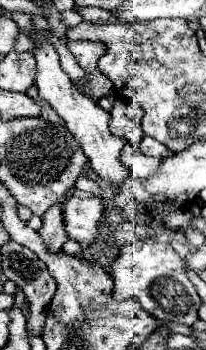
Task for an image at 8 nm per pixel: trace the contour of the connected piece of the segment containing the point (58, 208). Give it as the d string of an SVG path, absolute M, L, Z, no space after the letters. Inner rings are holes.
M62 197L42 217L42 229L40 229L40 233L42 233L46 245L52 251L60 251L62 245L68 241L68 233L64 233L64 215L62 215L62 207L64 207L66 199L68 197Z

